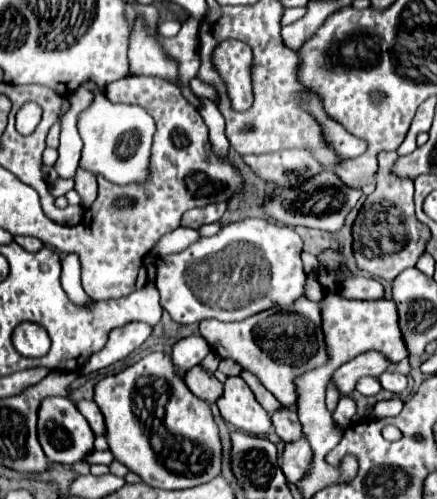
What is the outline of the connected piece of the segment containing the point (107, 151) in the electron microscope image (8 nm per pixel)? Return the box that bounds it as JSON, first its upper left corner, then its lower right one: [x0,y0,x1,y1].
[78,88,156,184]

